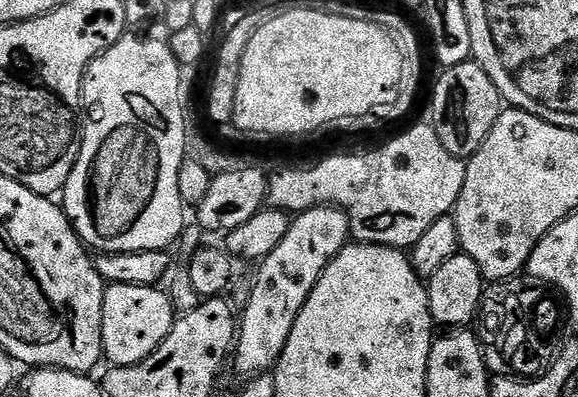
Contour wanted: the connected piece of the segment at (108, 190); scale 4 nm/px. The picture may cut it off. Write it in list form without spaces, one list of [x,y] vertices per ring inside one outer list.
[[[127,32],[111,48],[107,48],[85,70],[85,79],[81,85],[80,101],[85,102],[89,109],[89,119],[84,119],[83,133],[81,134],[81,150],[77,154],[77,163],[67,180],[63,191],[63,209],[68,216],[73,231],[81,238],[90,251],[100,252],[102,255],[130,254],[144,250],[168,251],[169,245],[181,234],[185,226],[187,207],[179,196],[179,168],[187,160],[185,153],[185,110],[181,107],[181,74],[183,68],[175,60],[168,41],[157,38],[140,38],[137,32]]]

